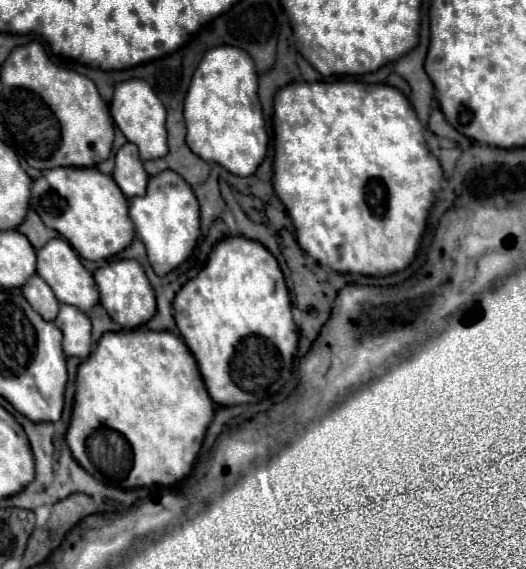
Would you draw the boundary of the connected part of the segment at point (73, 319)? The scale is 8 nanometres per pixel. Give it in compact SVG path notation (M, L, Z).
M61 305L61 311L55 319L55 325L63 331L63 351L65 351L67 357L75 355L79 359L87 359L91 355L91 345L93 345L93 341L91 341L91 321L85 313L81 313L73 305Z

